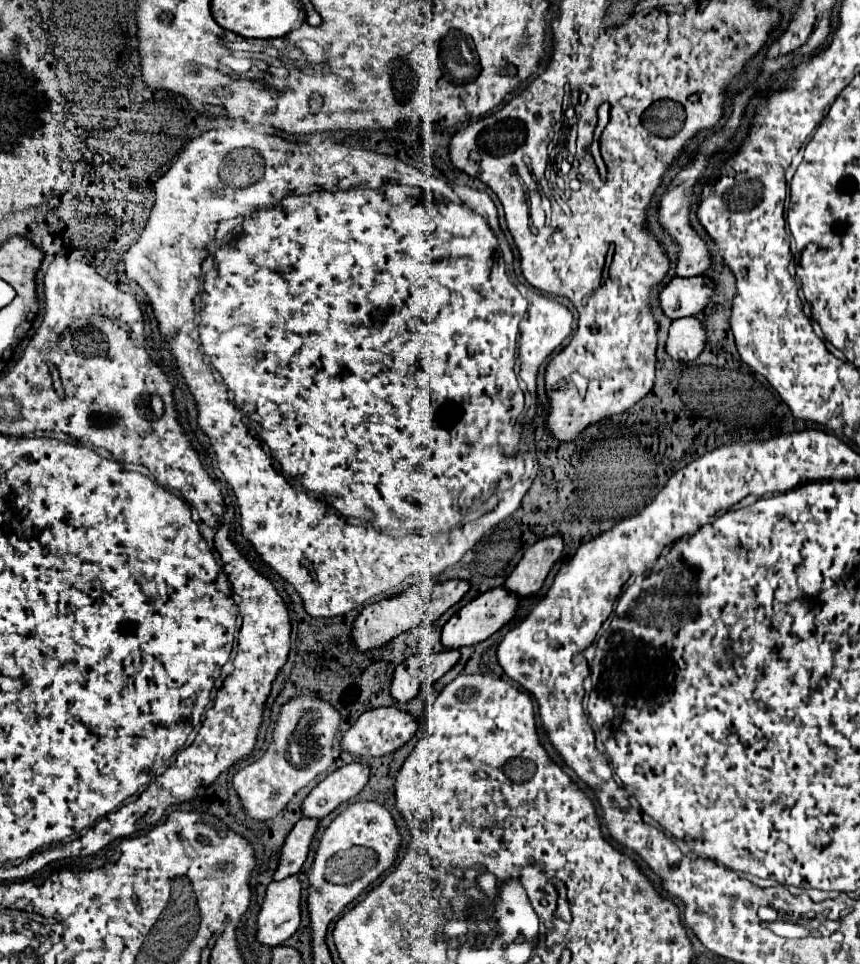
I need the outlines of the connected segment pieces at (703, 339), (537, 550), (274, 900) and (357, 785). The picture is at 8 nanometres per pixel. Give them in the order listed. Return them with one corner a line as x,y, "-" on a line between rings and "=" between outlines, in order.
697,318
673,320
667,336
667,354
673,360
691,362
695,360
707,344
707,328
=
561,534
543,538
535,542
519,560
511,576
505,580
505,588
519,596
531,596
539,592
543,586
549,570
561,558
563,552
563,538
=
289,876
271,882
259,912
257,940
267,946
279,946
301,924
301,880
=
351,762
335,772
331,772
325,780
321,780
303,802
303,816
323,818
333,812
339,804
357,796
371,776
371,768
367,762

